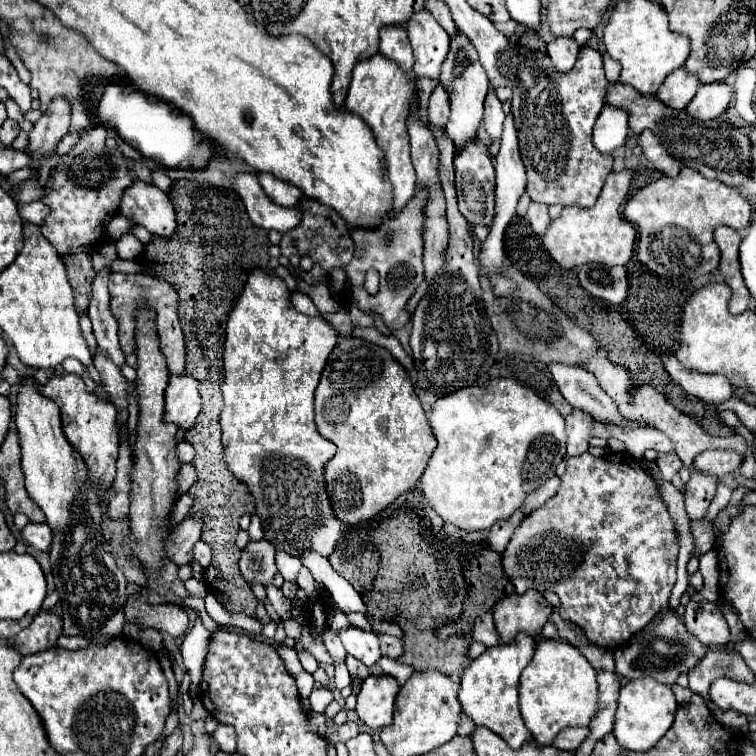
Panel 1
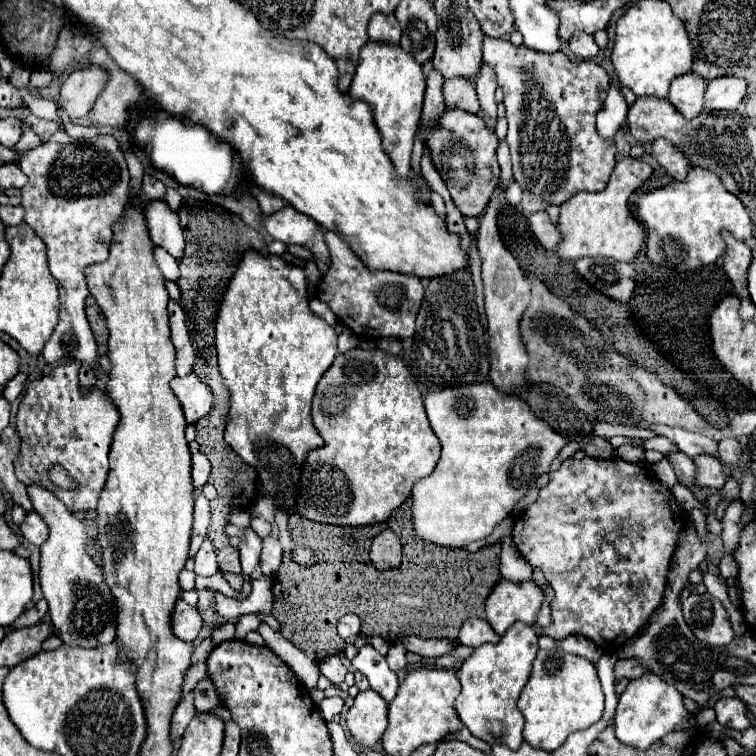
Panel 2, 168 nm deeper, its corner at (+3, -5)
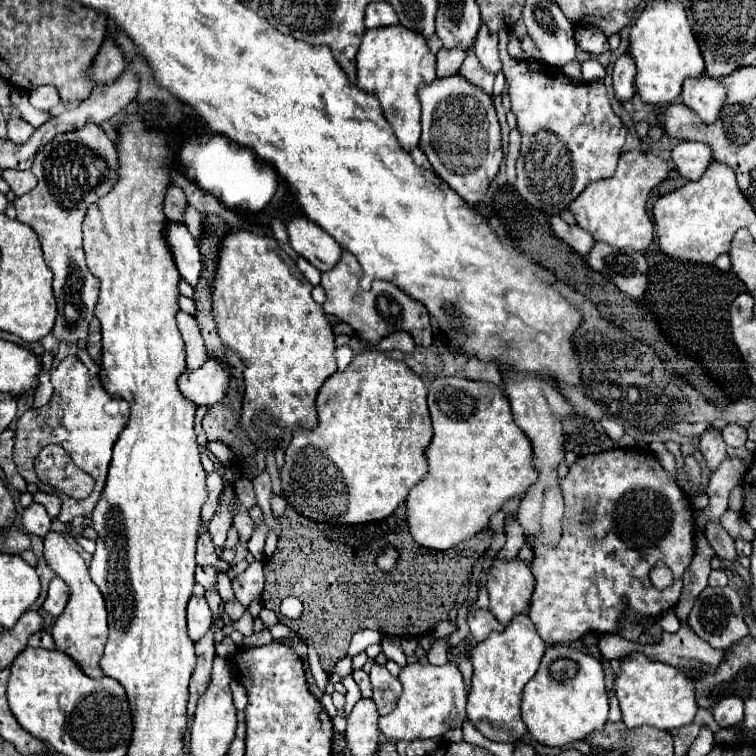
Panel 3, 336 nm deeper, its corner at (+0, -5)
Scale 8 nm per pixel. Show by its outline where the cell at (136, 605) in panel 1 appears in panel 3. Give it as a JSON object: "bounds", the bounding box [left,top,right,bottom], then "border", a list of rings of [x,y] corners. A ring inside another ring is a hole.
{"bounds":[187,595,211,641],"border":[[[193,595],[187,605],[187,629],[189,629],[189,639],[199,641],[207,629],[211,627],[211,611],[205,601],[205,597]]]}

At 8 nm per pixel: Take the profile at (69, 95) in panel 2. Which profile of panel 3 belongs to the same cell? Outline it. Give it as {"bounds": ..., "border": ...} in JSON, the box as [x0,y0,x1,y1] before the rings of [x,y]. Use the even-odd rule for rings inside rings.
{"bounds":[91,35,127,85],"border":[[[111,35],[103,41],[103,45],[99,49],[99,55],[91,69],[91,77],[93,77],[95,85],[113,83],[123,73],[125,65],[127,65],[125,55],[123,55],[121,47],[113,41],[113,35]]]}

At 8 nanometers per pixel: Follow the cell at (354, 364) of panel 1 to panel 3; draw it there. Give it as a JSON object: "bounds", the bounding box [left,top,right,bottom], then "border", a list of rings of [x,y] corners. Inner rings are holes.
{"bounds":[281,351,433,525],"border":[[[363,351],[355,355],[351,365],[343,373],[333,373],[323,387],[319,389],[317,395],[317,415],[319,423],[315,429],[293,429],[293,439],[285,451],[285,463],[281,469],[281,483],[283,483],[283,499],[301,515],[313,519],[313,521],[323,521],[323,523],[343,523],[343,525],[357,525],[357,523],[369,523],[369,521],[379,521],[389,517],[399,503],[405,501],[409,489],[427,475],[427,457],[423,455],[423,449],[427,441],[433,435],[431,419],[429,419],[429,409],[427,409],[427,387],[421,381],[417,373],[413,373],[403,361],[395,361],[387,357],[381,351]]]}

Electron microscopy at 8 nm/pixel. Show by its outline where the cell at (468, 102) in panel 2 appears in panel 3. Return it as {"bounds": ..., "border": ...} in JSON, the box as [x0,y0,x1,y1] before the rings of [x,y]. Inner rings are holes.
{"bounds":[461,49,495,95],"border":[[[473,49],[467,53],[467,59],[461,65],[461,75],[465,79],[469,79],[471,83],[475,83],[477,87],[481,87],[483,91],[487,91],[489,95],[493,93],[493,79],[495,79],[495,75],[487,73],[483,69],[483,65],[479,63],[479,59],[477,59],[477,55],[475,55]]]}

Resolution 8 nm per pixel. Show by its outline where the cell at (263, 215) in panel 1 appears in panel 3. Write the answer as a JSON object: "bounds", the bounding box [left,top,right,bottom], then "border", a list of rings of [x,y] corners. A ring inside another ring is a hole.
{"bounds":[287,217,343,271],"border":[[[295,217],[287,223],[287,231],[291,247],[319,271],[329,271],[339,263],[343,249],[317,223],[311,223],[305,217]]]}

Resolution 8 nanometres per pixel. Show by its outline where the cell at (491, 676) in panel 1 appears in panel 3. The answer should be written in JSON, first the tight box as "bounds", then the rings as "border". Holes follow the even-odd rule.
{"bounds":[467,613,547,743],"border":[[[525,613],[515,615],[501,633],[493,631],[485,641],[471,649],[473,681],[467,699],[467,717],[487,739],[515,743],[527,731],[519,711],[521,695],[527,681],[537,673],[545,649],[547,643],[539,637]]]}

